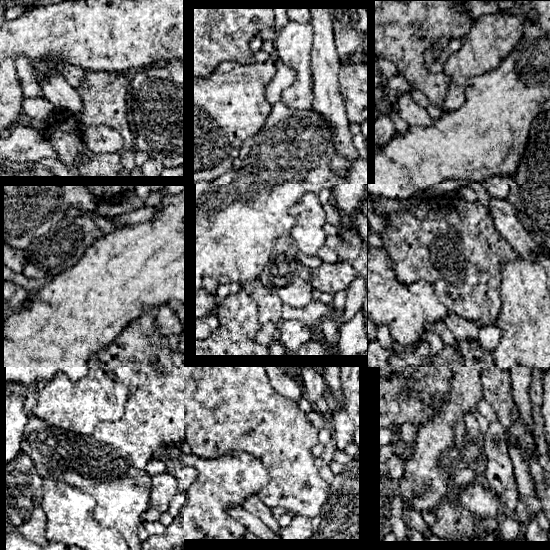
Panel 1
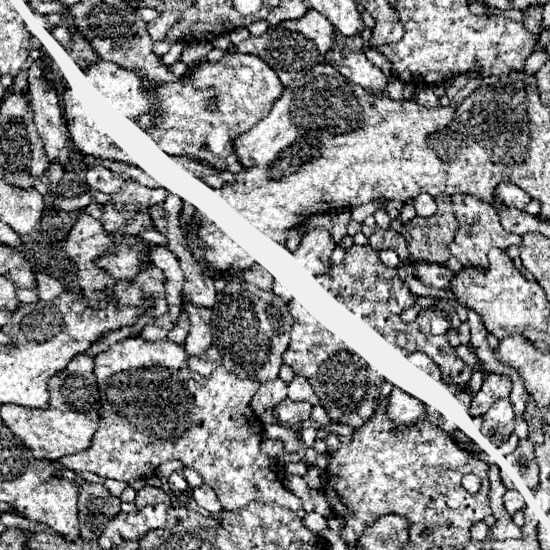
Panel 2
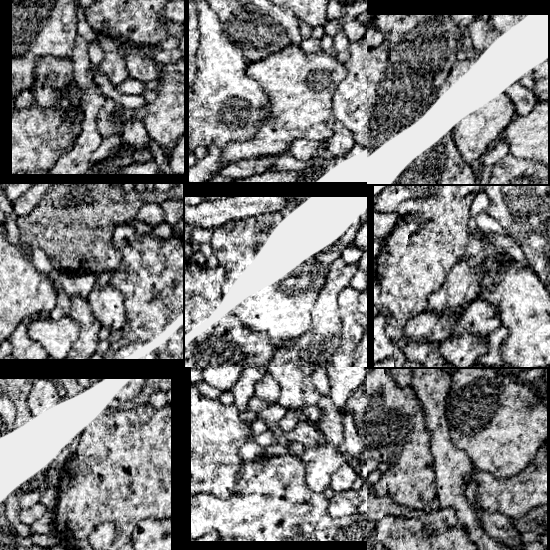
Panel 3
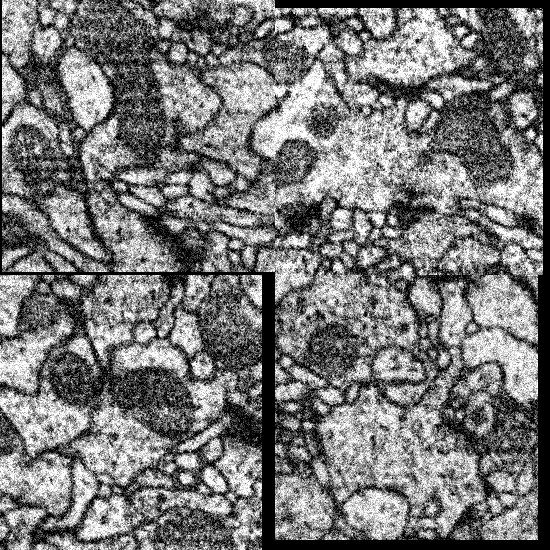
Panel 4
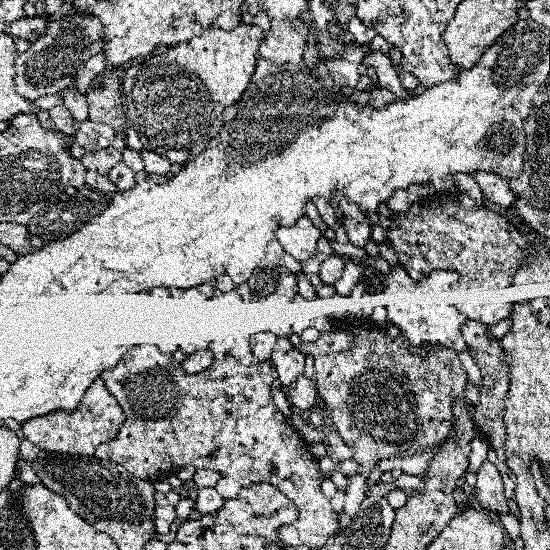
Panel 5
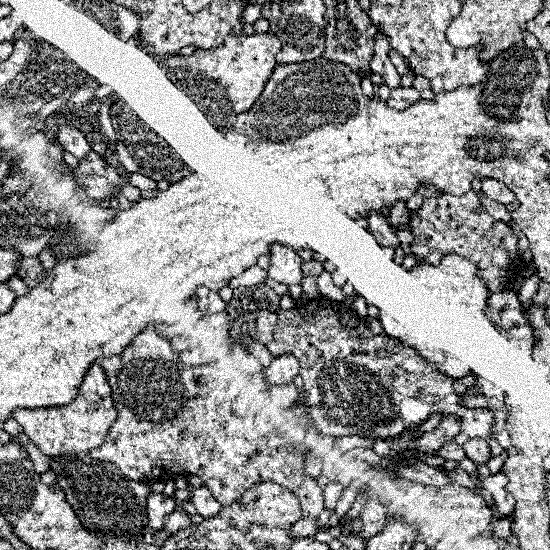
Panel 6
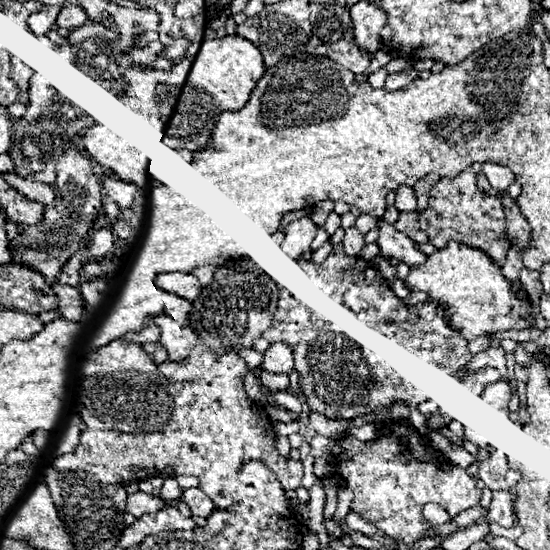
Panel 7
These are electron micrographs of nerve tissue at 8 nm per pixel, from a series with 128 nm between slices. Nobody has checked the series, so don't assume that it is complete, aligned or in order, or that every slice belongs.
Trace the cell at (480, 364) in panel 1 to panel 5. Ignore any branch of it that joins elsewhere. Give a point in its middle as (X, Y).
(487, 353)

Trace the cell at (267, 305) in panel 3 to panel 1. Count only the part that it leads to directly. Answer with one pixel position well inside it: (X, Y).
(309, 232)

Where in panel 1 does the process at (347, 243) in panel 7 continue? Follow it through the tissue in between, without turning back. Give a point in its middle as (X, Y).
(330, 277)

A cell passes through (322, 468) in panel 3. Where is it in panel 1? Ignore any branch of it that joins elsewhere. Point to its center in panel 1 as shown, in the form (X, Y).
(211, 388)

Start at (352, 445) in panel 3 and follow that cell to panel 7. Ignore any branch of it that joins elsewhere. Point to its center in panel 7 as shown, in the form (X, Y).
(171, 492)

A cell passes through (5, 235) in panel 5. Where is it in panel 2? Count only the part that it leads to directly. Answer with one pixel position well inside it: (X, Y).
(49, 287)

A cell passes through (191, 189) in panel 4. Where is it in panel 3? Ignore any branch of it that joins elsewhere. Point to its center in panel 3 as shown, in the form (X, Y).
(339, 142)

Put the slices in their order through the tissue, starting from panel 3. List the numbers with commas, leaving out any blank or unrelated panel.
3, 4, 2, 7, 6, 5, 1

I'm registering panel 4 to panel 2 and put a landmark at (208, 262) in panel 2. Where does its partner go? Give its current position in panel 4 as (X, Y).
(213, 254)

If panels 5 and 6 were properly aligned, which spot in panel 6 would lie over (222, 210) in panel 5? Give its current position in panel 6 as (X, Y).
(210, 224)

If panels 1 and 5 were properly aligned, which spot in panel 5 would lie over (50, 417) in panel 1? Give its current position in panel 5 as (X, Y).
(48, 437)

